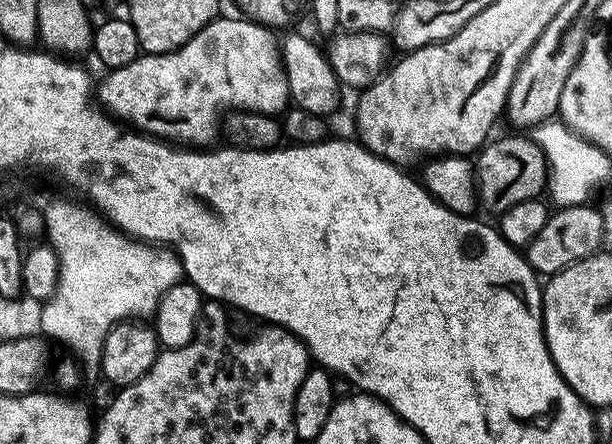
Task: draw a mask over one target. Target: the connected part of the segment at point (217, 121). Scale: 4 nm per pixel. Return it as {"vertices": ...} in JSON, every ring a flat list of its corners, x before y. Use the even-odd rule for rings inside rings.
{"vertices":[[220,16,214,21,210,21,193,39,185,42,180,49,174,49,172,53,149,53,139,56,136,61,129,63,120,69,112,69,106,74,107,78,103,81,103,86,98,86,97,97,103,100,102,108,106,110,112,118,120,122,132,121,134,128,144,135,150,135,156,139,162,139,167,143,174,143,179,147,207,147,215,136,220,136,221,122,224,120,228,111,242,111,245,113,266,113,268,115,279,115,288,108,289,94,287,92,287,71,283,67,283,54,281,52,281,41,277,36,274,37,272,30,266,25,260,25,250,19,240,19,238,16]]}

